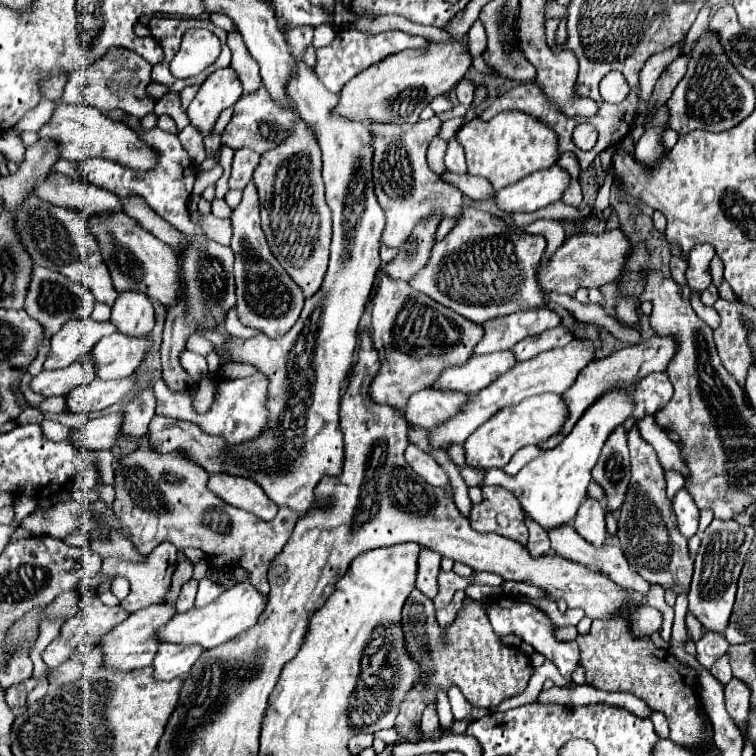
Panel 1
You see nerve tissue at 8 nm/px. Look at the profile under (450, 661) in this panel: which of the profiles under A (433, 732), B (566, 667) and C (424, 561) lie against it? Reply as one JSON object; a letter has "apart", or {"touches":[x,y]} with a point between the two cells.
{"A":{"touches":[421,718]},"B":{"touches":[490,621]},"C":{"touches":[423,593]}}

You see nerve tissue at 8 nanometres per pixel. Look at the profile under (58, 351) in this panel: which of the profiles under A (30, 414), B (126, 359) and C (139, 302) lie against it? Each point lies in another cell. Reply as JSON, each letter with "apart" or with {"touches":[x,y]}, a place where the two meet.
{"A":"apart","B":{"touches":[99,340]},"C":{"touches":[114,324]}}

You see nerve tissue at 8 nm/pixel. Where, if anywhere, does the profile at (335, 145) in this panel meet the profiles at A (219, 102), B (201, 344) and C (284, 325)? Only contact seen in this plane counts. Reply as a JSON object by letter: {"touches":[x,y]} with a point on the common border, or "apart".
{"A":"apart","B":{"touches":[210,341]},"C":{"touches":[291,326]}}

